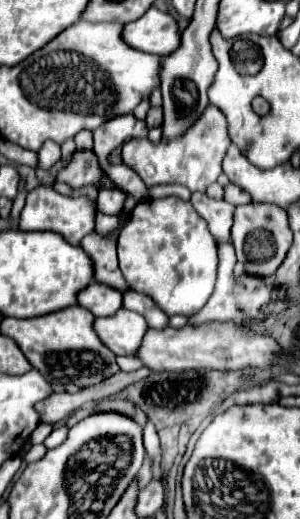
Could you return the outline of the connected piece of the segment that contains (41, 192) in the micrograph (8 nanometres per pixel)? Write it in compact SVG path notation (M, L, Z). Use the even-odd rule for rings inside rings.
M39 186L27 194L25 206L19 216L19 230L27 232L57 232L61 234L67 242L73 246L81 242L83 236L93 232L93 202L79 196L79 198L69 198L59 192L55 192L51 186Z

